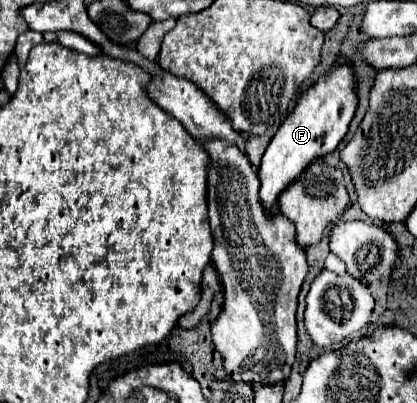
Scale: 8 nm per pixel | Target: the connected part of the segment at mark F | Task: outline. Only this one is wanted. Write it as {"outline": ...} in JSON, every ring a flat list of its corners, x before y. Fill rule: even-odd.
{"outline":[[340,65,324,73,308,91,304,91,294,107,294,111,280,125,272,137,260,165,260,199,266,209,272,209,278,203,278,195,290,179,296,179,314,159,332,153,338,143,348,133,348,125,354,117,358,105,356,95,356,77,350,65]]}

